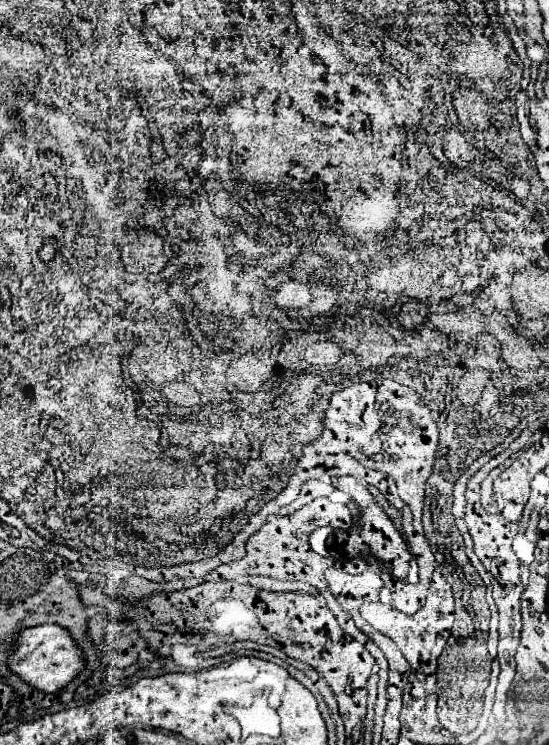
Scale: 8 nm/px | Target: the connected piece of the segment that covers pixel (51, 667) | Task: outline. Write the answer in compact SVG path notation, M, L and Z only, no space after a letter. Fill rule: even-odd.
M43 624L33 628L23 628L17 632L15 646L9 652L7 664L29 686L43 692L57 692L71 682L83 668L83 654L79 646L71 640L69 632L57 624Z

